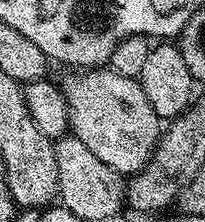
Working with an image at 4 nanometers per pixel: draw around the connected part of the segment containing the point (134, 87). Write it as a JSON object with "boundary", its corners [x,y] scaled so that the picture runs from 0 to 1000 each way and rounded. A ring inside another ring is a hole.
{"boundary":[[[546,297],[439,306],[337,338],[356,342],[337,342],[322,360],[307,360],[307,410],[317,423],[317,473],[337,500],[337,577],[346,581],[351,608],[376,613],[385,640],[405,640],[405,658],[424,658],[424,676],[444,676],[444,694],[463,694],[463,712],[483,712],[483,730],[522,730],[522,748],[541,748],[541,766],[561,766],[576,784],[644,784],[698,766],[698,748],[741,712],[746,680],[766,671],[766,644],[785,635],[795,545],[776,514],[756,514],[756,477],[737,477],[737,459],[717,459],[717,423],[698,423],[698,387],[688,383],[683,356],[580,333]]]}

